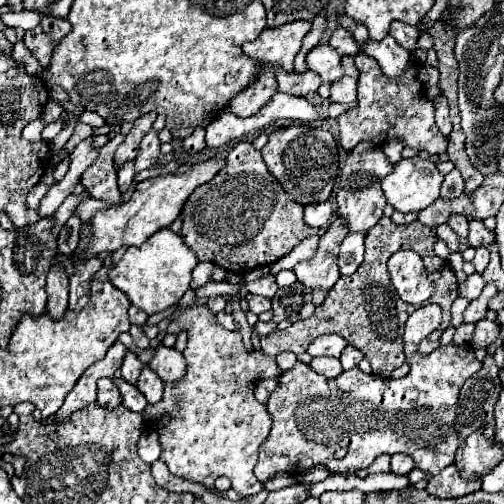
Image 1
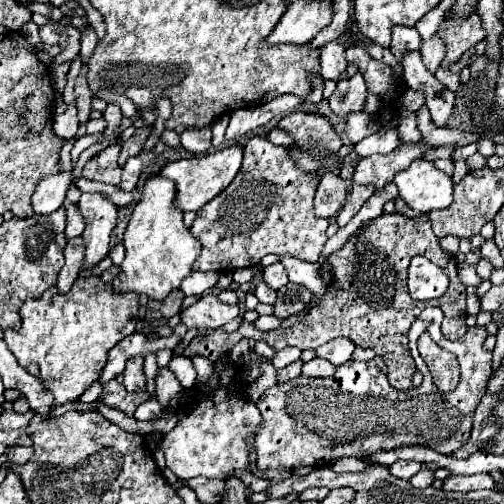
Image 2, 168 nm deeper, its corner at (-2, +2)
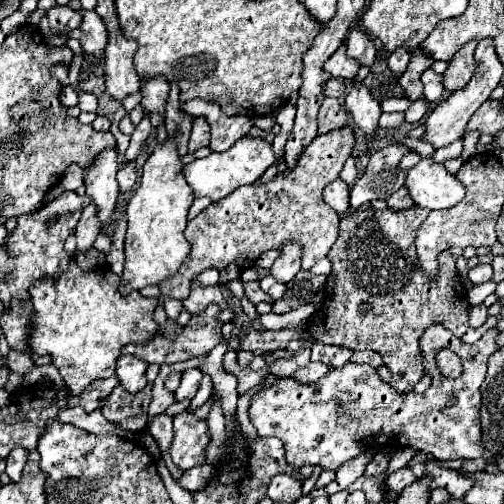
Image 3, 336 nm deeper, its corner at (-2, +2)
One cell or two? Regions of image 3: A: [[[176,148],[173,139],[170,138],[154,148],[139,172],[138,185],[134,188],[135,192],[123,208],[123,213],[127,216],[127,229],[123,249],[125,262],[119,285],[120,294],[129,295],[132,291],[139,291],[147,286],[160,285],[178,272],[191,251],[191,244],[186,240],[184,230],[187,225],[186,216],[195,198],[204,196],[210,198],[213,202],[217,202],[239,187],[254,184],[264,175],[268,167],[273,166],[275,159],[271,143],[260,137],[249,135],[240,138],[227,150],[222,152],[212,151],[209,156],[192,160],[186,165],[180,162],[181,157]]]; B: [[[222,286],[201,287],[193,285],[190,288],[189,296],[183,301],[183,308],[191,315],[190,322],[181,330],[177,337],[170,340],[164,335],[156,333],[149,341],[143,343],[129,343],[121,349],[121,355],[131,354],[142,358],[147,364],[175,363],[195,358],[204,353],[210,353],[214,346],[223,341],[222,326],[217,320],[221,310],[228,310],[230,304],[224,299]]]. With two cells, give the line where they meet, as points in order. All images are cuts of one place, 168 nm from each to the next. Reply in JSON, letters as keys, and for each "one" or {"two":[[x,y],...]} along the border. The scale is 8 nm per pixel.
{"A":{"two":[[183,165],[180,172],[195,197]]},"B":{"two":[[221,309],[216,304],[210,304],[200,313],[191,316]]}}

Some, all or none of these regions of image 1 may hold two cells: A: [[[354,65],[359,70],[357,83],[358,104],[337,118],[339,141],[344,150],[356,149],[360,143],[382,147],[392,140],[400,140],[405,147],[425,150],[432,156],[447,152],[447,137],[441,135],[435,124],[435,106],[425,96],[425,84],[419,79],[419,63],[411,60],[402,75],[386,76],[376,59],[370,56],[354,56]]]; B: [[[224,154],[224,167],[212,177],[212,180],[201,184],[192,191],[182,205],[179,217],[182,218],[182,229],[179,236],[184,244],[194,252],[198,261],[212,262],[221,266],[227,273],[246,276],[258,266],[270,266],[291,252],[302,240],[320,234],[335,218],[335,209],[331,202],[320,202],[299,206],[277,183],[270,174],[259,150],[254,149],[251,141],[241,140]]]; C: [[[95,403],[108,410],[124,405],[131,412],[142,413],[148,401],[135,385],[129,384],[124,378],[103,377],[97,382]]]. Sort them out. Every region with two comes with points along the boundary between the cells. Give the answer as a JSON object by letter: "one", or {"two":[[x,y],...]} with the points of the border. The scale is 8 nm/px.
{"A":"one","B":{"two":[[304,207],[302,213],[303,220],[320,231]]},"C":{"two":[[111,377],[113,385],[119,391],[122,404]]}}

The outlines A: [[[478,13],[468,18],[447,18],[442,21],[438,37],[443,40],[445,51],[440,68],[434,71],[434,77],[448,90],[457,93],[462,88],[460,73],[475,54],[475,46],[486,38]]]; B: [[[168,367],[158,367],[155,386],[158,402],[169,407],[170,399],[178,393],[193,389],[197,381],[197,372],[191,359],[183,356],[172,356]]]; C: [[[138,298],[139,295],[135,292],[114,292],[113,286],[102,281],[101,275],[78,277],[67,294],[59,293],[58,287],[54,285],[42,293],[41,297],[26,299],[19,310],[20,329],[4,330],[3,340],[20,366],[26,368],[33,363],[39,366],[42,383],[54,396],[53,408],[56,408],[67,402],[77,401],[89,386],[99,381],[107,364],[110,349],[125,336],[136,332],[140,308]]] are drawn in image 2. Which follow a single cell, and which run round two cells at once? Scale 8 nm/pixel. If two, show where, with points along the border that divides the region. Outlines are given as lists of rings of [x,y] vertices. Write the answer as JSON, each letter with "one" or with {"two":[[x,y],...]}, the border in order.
{"A":{"two":[[473,49],[469,49],[455,63],[448,67],[440,66]]},"B":{"two":[[166,367],[175,378],[183,389]]},"C":"one"}

